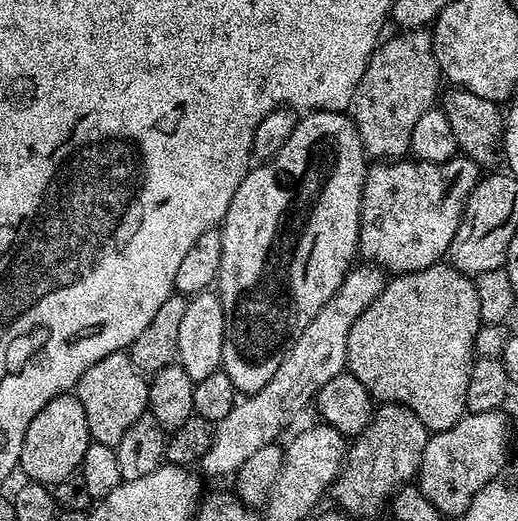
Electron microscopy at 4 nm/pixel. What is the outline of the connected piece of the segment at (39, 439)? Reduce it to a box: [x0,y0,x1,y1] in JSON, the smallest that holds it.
[18,394,91,485]

